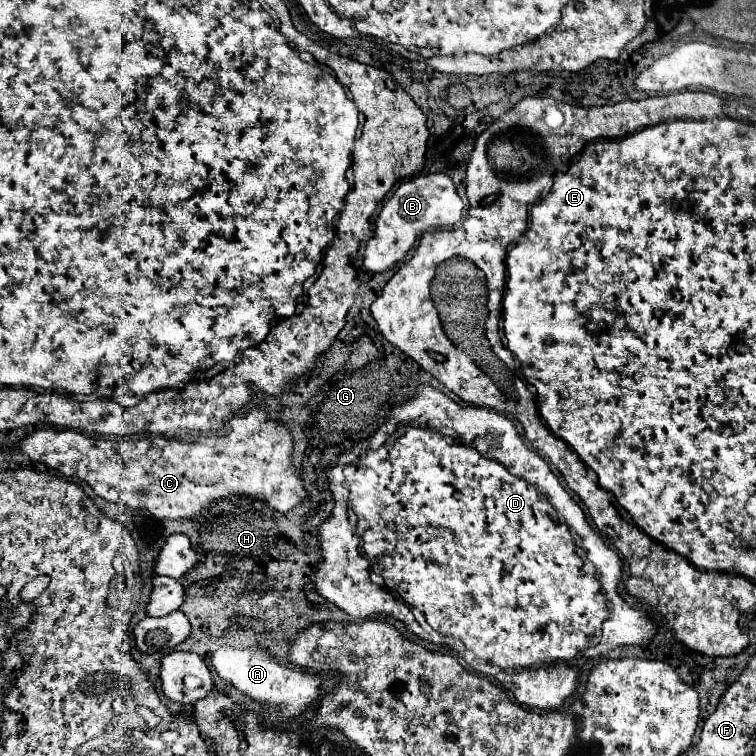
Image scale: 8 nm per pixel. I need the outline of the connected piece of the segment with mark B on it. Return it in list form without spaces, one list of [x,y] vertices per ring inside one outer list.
[[[432,173],[402,181],[394,195],[384,203],[376,219],[376,235],[368,241],[364,253],[364,267],[370,271],[386,271],[398,263],[414,245],[420,231],[432,231],[436,227],[456,225],[462,219],[464,203],[456,193],[454,181],[444,173]]]

